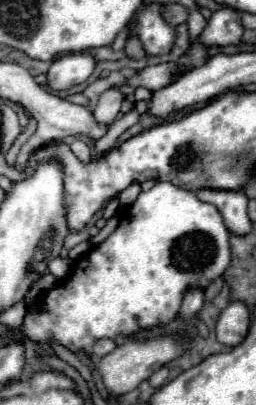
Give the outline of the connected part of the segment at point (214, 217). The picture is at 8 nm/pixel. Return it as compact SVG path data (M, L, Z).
M158 182L148 192L140 192L138 200L120 218L120 226L84 258L68 280L46 292L40 306L28 310L16 334L34 342L38 348L58 342L70 352L92 354L94 342L100 338L114 340L118 334L132 336L140 330L152 330L172 322L188 290L206 290L230 266L230 234L220 218L220 212L206 202L200 202L194 192L180 190L170 182Z

